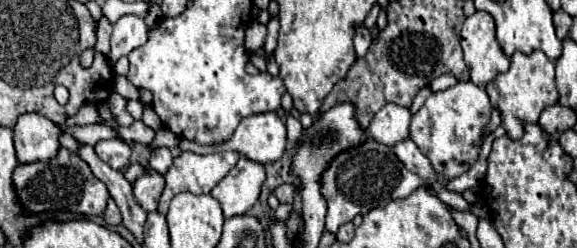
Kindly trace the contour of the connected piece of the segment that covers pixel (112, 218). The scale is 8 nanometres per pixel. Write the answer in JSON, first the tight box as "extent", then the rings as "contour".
{"extent":[102,199,122,225],"contour":[[[108,199],[108,207],[106,207],[106,211],[104,211],[102,217],[104,217],[104,221],[108,225],[120,225],[122,223],[122,215],[120,215],[120,209],[116,207],[114,199]]]}

